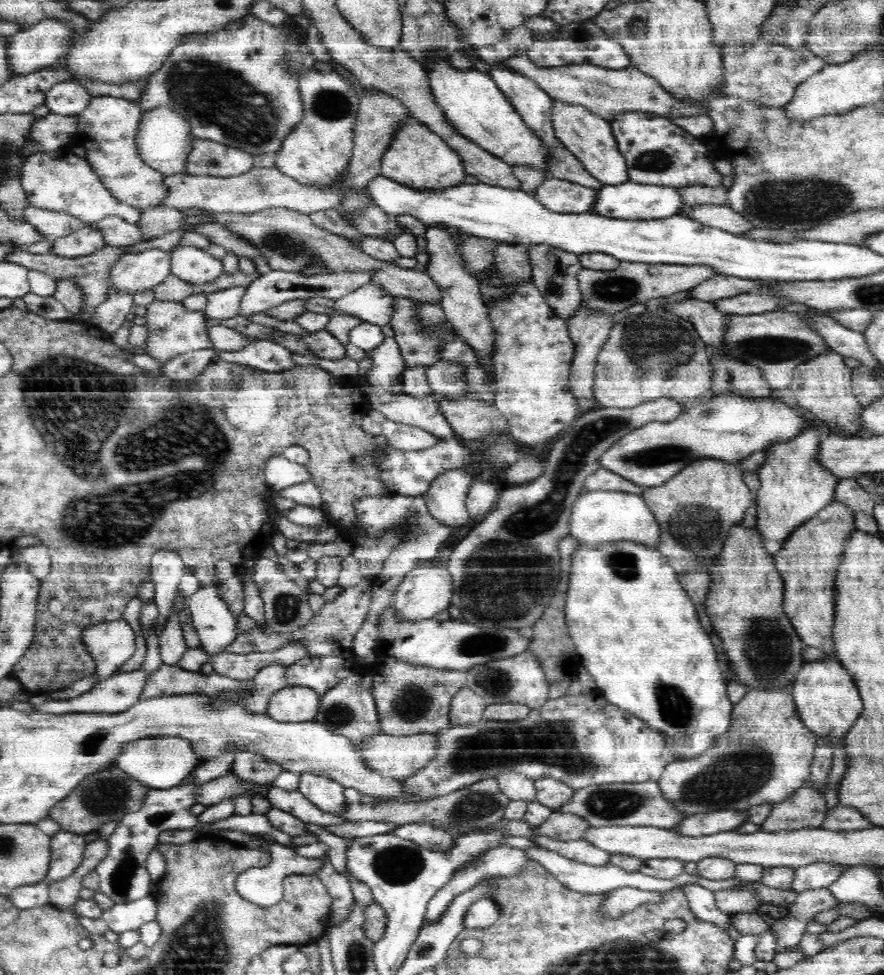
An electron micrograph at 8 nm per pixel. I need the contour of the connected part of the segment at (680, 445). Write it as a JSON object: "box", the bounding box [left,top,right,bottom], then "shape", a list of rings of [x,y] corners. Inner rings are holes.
{"box":[598,394,813,488],"shape":[[[720,394],[720,396],[711,396],[706,402],[698,402],[696,406],[685,410],[674,421],[651,422],[632,430],[618,442],[614,442],[604,451],[604,454],[600,454],[598,463],[606,470],[615,472],[634,484],[652,488],[664,484],[686,464],[696,462],[697,459],[714,458],[738,463],[752,452],[766,451],[768,446],[772,446],[772,442],[796,438],[796,434],[804,430],[808,418],[813,417],[812,414],[807,414],[807,417],[800,415],[792,406],[788,406],[786,402],[777,401],[777,398],[747,398],[742,394]]]}

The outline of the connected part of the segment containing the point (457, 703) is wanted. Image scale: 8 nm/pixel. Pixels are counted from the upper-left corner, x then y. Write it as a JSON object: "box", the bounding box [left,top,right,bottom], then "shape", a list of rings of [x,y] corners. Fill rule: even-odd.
{"box":[449,686,486,725],"shape":[[[467,686],[461,688],[451,700],[449,720],[452,725],[471,725],[484,720],[486,700]]]}

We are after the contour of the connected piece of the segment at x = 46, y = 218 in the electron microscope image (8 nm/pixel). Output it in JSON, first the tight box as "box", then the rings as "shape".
{"box":[22,206,83,239],"shape":[[[28,206],[22,214],[40,234],[50,239],[66,236],[72,231],[82,228],[83,219],[76,218],[67,212],[59,210],[44,210],[35,206]]]}

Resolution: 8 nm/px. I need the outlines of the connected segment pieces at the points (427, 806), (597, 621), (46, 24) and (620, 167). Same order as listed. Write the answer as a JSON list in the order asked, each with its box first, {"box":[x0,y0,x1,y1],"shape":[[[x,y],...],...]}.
[{"box":[343,779,510,837],"shape":[[[485,779],[464,789],[420,803],[393,803],[382,801],[382,804],[350,803],[345,807],[343,817],[346,821],[359,822],[364,820],[406,824],[428,825],[441,828],[454,837],[465,835],[476,828],[486,828],[505,818],[510,798],[500,791],[500,784],[496,779]]]},{"box":[565,542,733,761],"shape":[[[614,542],[614,544],[600,546],[599,549],[588,548],[588,546],[578,546],[578,549],[575,550],[574,560],[571,562],[570,576],[572,578],[569,578],[565,604],[565,619],[569,635],[576,647],[577,659],[592,676],[596,688],[600,690],[604,698],[608,699],[608,702],[632,713],[634,717],[638,717],[644,722],[649,722],[648,728],[664,735],[665,746],[676,761],[700,757],[700,754],[713,746],[714,740],[719,737],[719,734],[727,732],[731,725],[733,704],[727,695],[727,683],[724,682],[723,676],[724,666],[720,666],[720,662],[717,661],[716,649],[714,649],[709,634],[698,620],[695,604],[678,581],[677,572],[671,561],[658,550],[648,548],[646,545],[637,545],[636,542]]]},{"box":[7,18,76,75],"shape":[[[53,18],[42,20],[38,24],[25,27],[9,38],[7,64],[15,75],[30,74],[38,69],[51,68],[56,65],[71,47],[71,36],[76,32],[70,26]]]},{"box":[552,99,630,185],"shape":[[[553,99],[552,128],[555,137],[567,148],[596,180],[604,185],[622,185],[630,181],[627,162],[617,146],[611,123],[580,105],[569,105]]]}]

